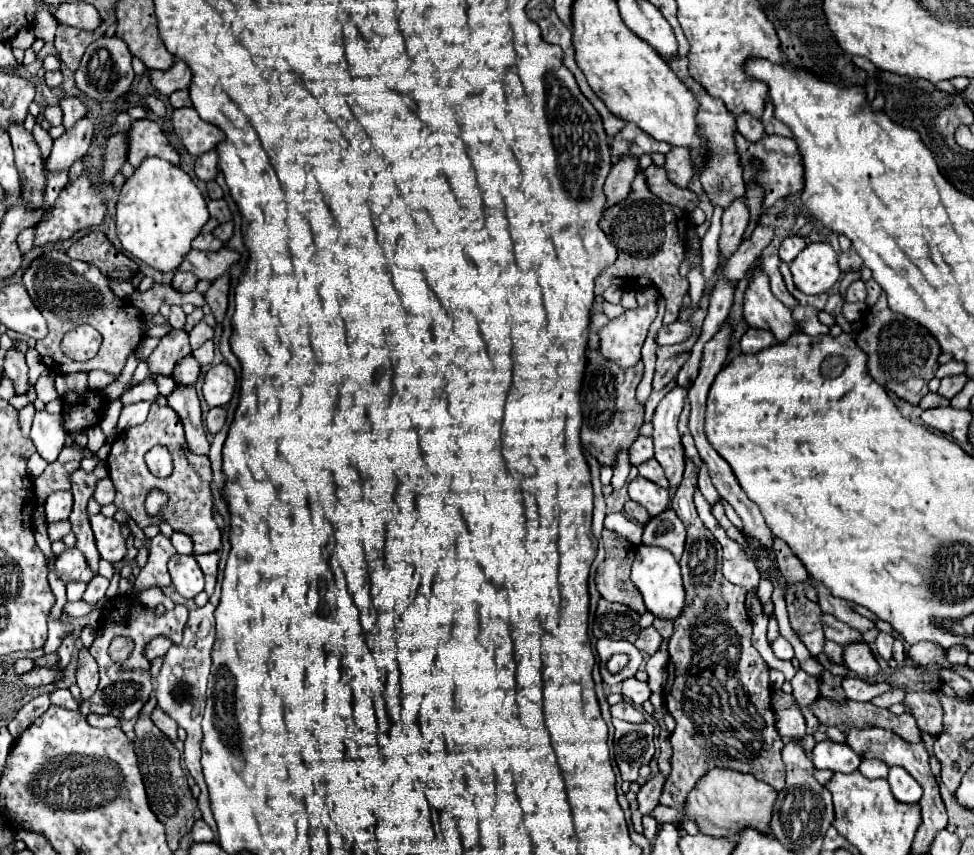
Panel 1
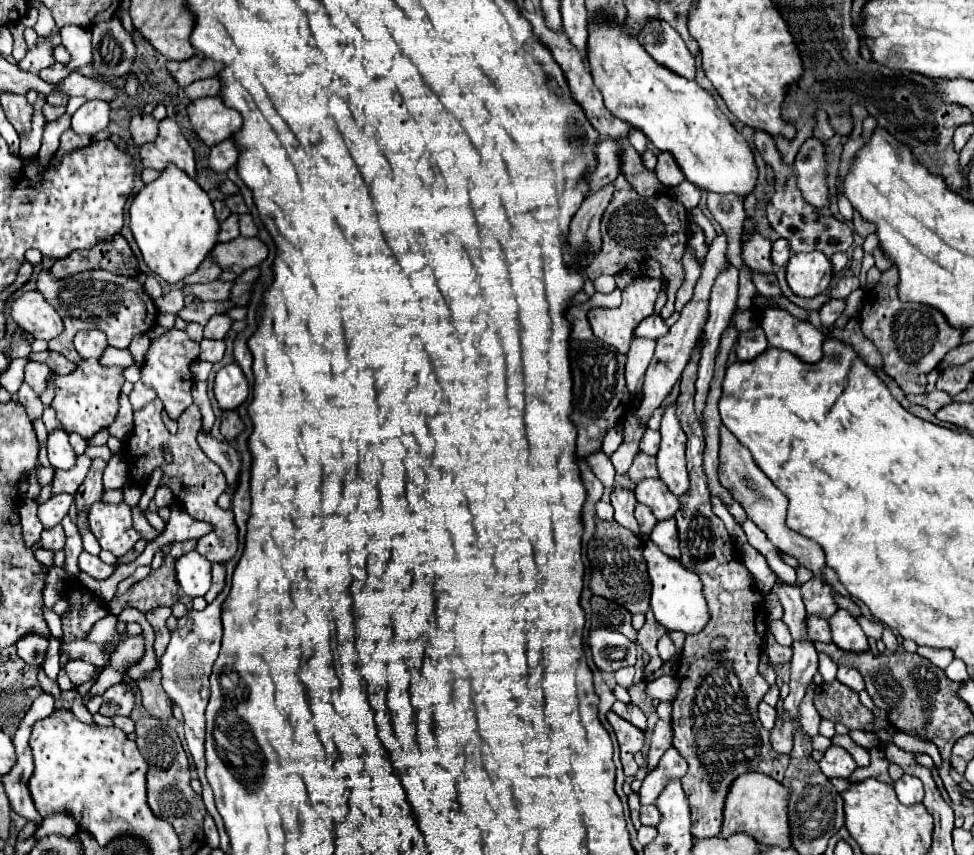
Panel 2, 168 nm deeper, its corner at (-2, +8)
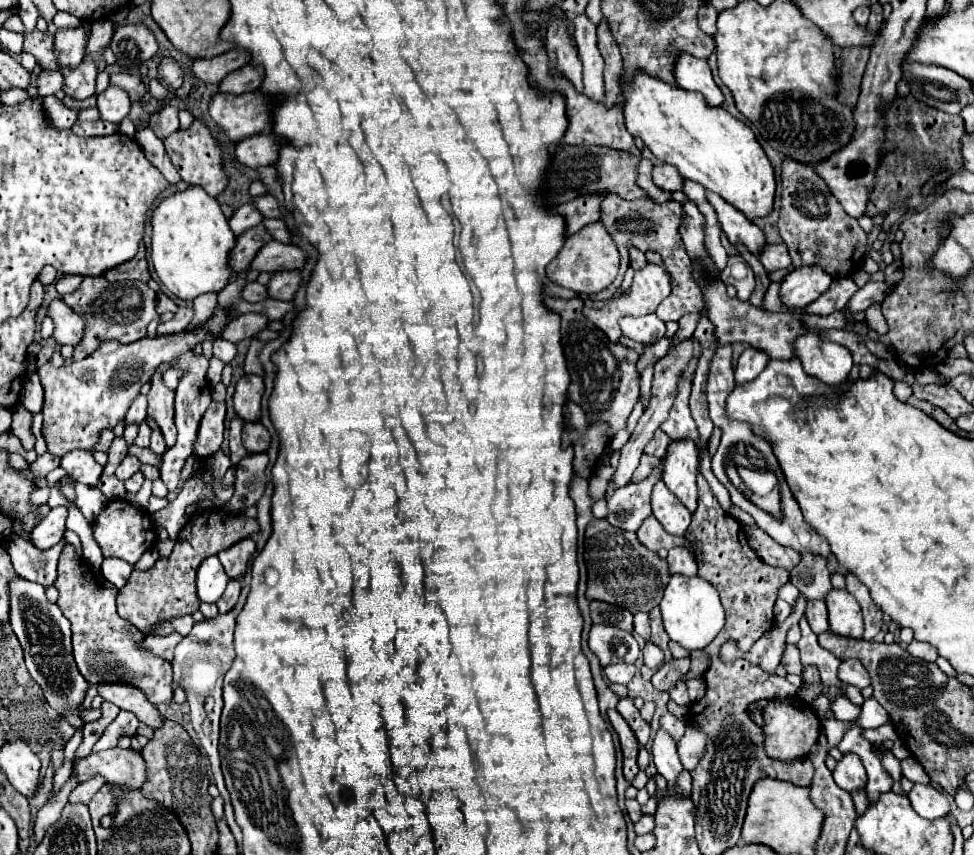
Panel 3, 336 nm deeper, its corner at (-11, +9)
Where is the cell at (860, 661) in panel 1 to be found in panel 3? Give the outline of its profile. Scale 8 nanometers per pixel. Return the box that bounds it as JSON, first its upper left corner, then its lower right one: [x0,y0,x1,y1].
[827,588,863,638]

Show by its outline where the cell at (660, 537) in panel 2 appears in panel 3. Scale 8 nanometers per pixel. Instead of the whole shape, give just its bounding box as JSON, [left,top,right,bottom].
[667,548,697,576]

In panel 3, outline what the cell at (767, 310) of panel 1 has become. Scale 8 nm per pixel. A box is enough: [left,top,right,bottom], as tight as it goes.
[795,332,853,388]

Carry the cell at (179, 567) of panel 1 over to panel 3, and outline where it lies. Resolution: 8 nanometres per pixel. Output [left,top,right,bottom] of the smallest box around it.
[197,556,229,604]

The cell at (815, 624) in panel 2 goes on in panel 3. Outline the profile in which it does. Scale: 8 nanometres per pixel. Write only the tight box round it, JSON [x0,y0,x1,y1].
[805,600,829,634]

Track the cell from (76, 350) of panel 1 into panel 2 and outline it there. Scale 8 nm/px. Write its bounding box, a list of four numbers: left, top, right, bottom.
[52,329,124,439]

